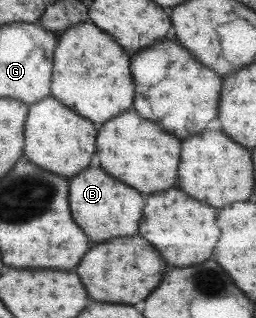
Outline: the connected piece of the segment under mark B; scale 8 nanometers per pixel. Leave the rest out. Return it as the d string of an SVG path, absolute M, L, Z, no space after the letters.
M87 167L69 179L69 210L75 224L91 242L115 236L133 236L141 218L143 200L137 190L113 180L101 167Z

